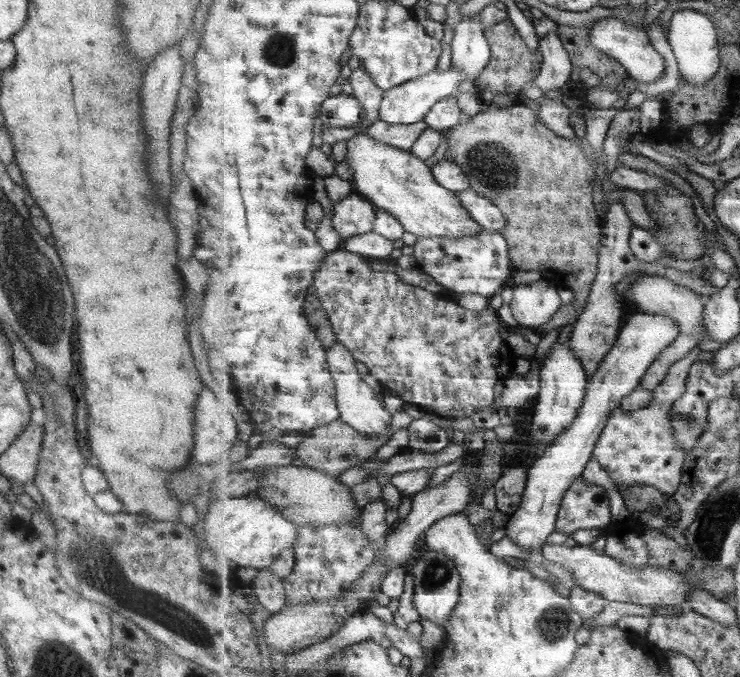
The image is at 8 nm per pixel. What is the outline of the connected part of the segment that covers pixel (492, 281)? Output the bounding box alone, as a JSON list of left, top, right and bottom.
[413,230,515,299]

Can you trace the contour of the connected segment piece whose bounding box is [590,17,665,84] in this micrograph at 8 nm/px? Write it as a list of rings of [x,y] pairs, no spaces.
[[[605,17],[597,21],[590,30],[590,41],[597,50],[616,58],[629,71],[631,79],[650,84],[657,79],[662,79],[662,74],[665,72],[665,60],[653,48],[649,42],[649,35],[641,29],[641,26],[616,17]]]

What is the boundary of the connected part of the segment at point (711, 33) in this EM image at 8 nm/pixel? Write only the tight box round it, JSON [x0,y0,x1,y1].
[668,10,721,86]

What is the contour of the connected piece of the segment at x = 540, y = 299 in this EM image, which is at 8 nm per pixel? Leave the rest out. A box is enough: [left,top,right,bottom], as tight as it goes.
[509,280,562,332]

